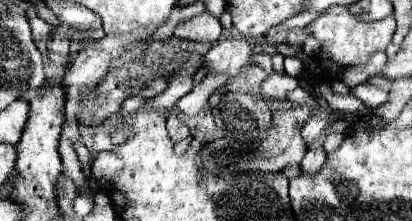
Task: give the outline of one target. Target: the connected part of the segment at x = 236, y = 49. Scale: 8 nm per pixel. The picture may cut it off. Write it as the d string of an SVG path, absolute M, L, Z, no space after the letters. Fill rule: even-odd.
M243 38L221 40L205 56L205 62L211 68L211 72L231 74L229 76L231 80L241 74L243 66L249 64L249 60L251 60L251 46Z

